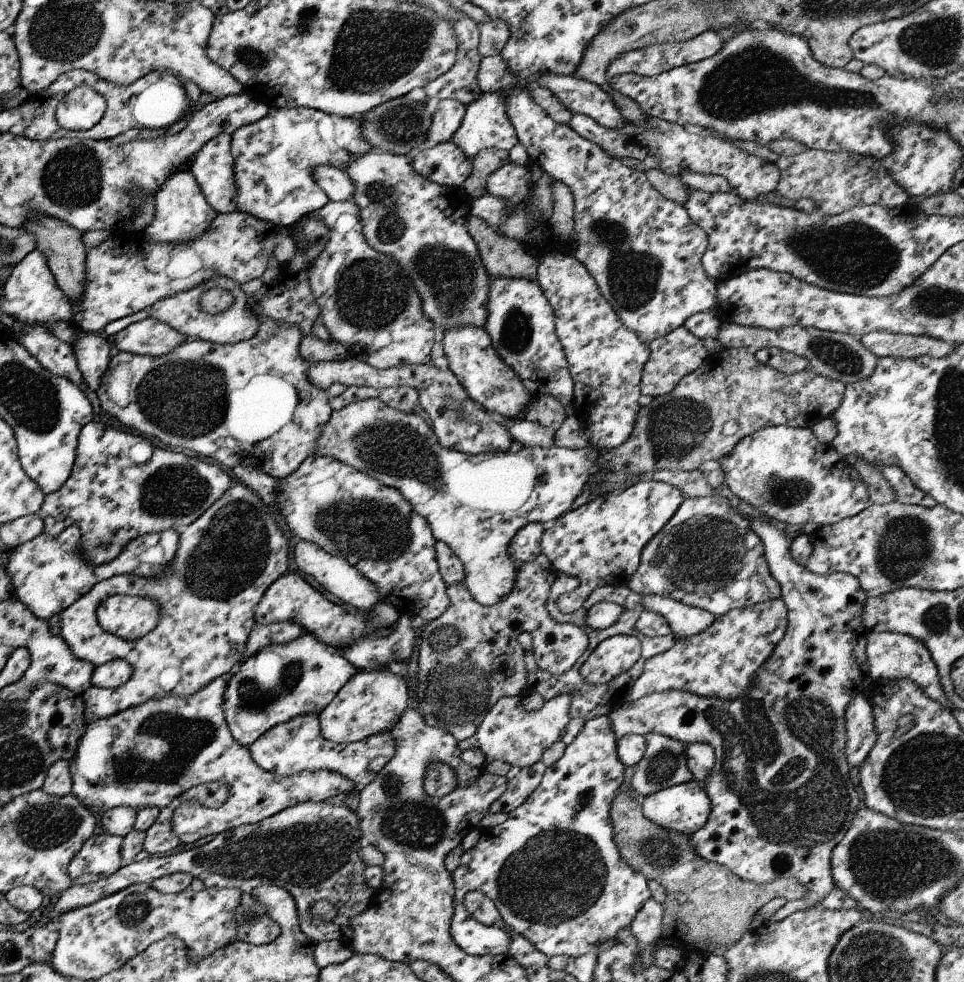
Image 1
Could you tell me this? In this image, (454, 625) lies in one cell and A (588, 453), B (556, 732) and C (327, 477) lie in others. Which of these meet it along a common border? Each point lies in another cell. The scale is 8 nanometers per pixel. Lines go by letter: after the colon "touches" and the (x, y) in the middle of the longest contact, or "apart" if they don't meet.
A: touches (497, 601)
B: touches (486, 713)
C: touches (446, 607)

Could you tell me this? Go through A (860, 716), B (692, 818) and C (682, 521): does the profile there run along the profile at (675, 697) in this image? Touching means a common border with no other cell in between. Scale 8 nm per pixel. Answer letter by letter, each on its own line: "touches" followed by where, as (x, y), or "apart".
A: touches (844, 729)
B: touches (708, 811)
C: touches (763, 554)

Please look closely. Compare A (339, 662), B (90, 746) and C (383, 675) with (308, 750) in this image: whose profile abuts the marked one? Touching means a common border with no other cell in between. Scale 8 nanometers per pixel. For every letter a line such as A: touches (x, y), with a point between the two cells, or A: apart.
A: touches (281, 722)
B: touches (299, 770)
C: touches (343, 743)

